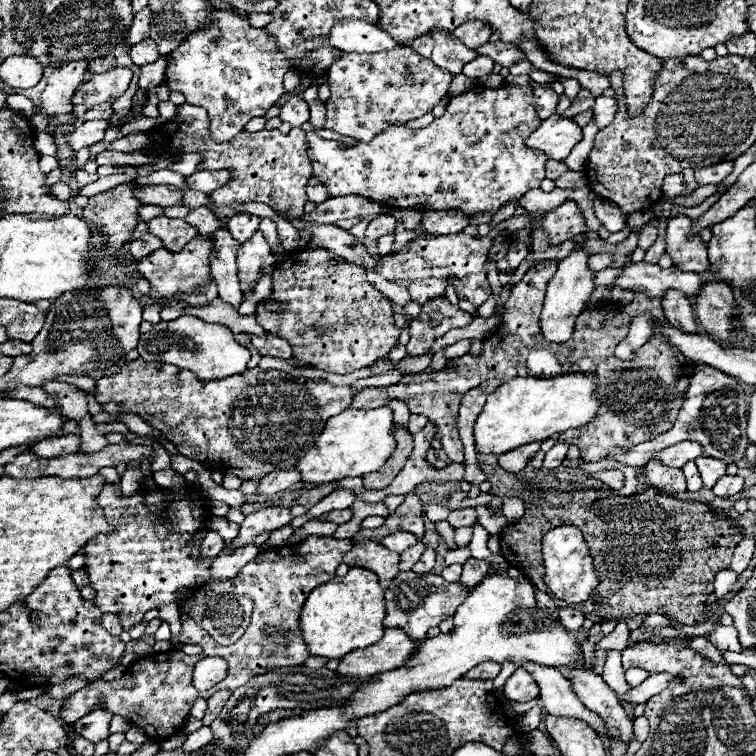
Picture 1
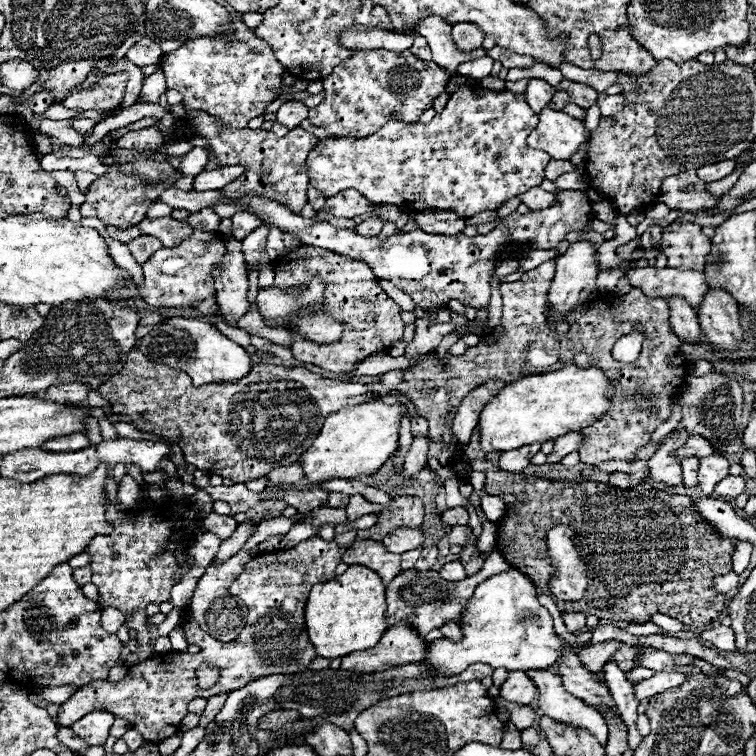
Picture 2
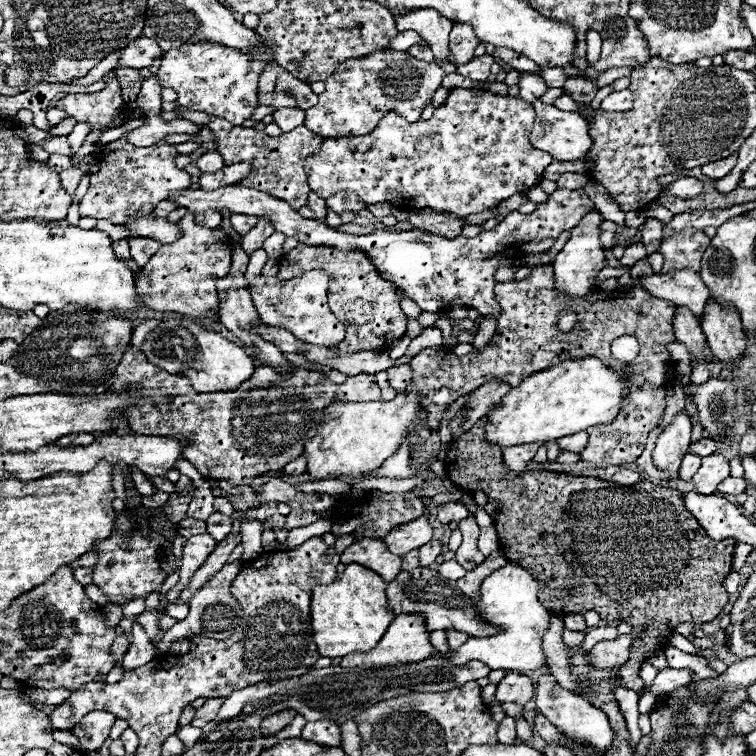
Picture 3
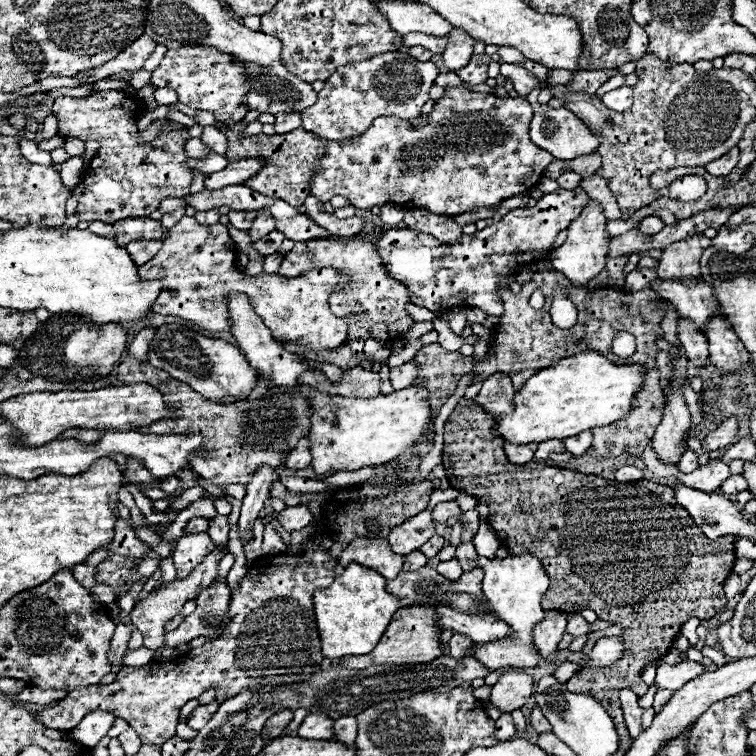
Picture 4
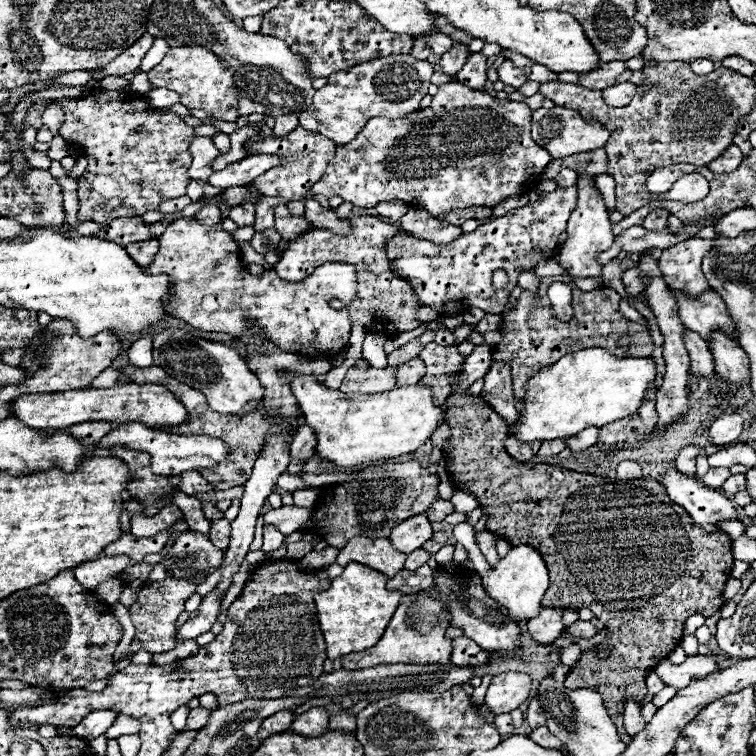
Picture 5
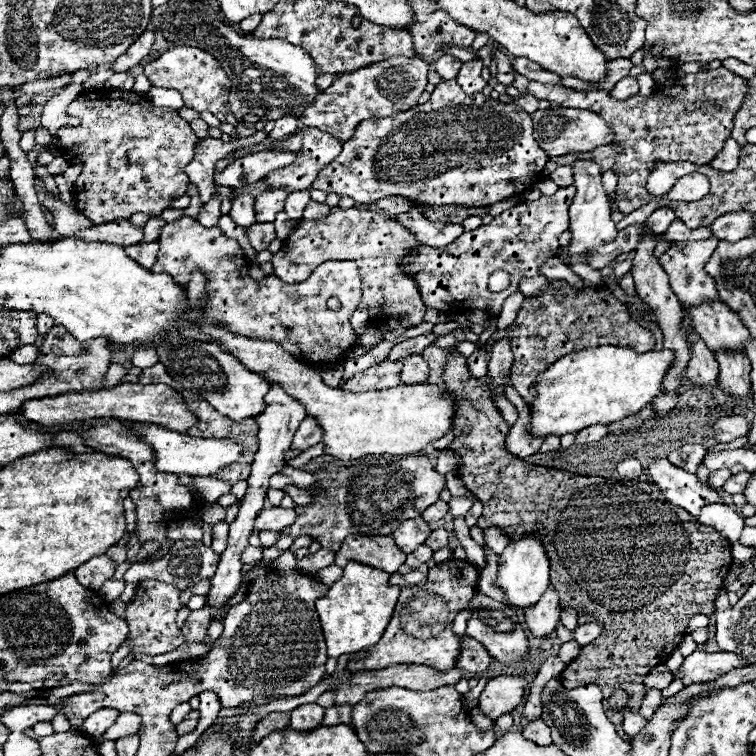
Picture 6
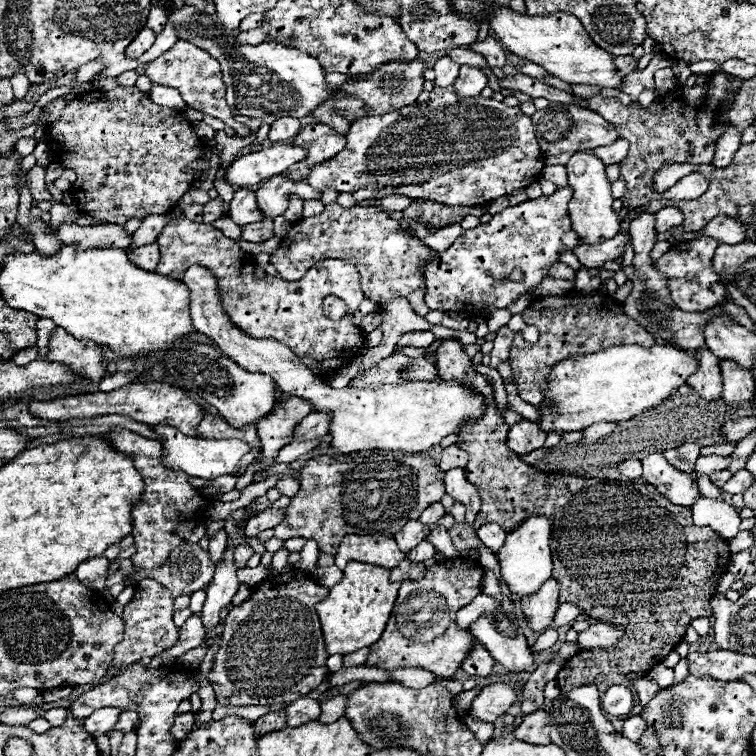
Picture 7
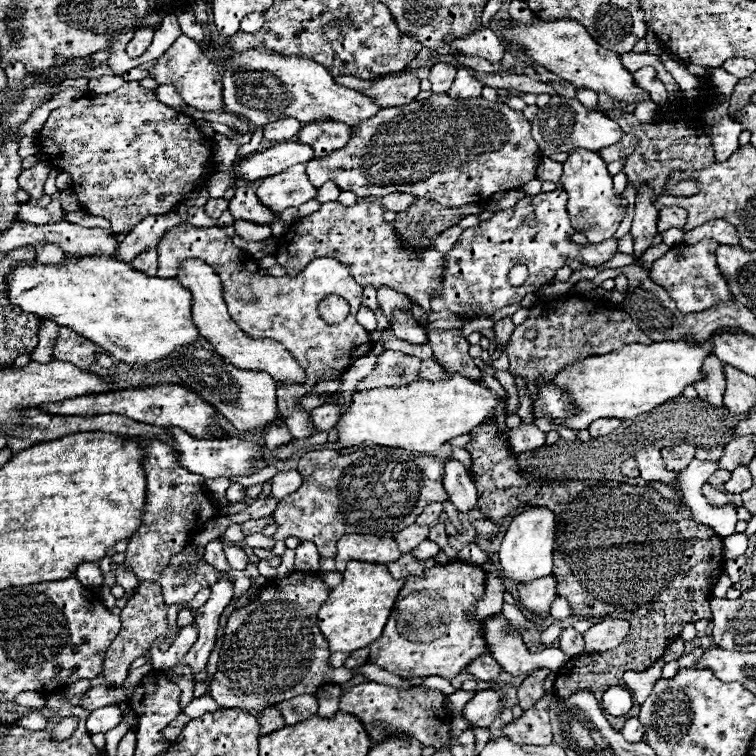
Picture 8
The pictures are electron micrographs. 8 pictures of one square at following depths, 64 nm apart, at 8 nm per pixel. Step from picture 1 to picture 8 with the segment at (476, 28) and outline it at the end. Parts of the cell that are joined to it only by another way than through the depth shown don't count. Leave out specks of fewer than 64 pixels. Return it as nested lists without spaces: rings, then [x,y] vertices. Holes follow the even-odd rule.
[[[436,62],[432,68],[430,68],[430,82],[432,82],[432,92],[436,94],[444,94],[450,90],[454,78],[456,78],[456,66],[448,64],[448,62]]]

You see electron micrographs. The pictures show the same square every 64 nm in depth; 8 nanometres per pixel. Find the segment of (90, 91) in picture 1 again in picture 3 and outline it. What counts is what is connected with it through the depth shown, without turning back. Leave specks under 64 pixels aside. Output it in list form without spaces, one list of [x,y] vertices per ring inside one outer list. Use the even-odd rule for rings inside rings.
[[[108,79],[106,87],[94,94],[68,94],[58,100],[58,108],[66,110],[70,118],[76,122],[88,122],[92,128],[114,124],[120,120],[120,112],[124,110],[122,89],[118,79]]]

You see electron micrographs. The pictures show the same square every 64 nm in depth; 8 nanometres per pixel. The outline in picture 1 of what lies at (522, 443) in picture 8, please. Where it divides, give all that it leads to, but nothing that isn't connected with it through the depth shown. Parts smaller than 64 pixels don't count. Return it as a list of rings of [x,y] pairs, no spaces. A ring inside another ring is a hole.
[[[532,442],[528,446],[520,446],[516,450],[510,450],[508,454],[500,454],[498,460],[500,460],[500,468],[504,468],[506,472],[520,472],[528,466],[530,458],[540,450],[540,442]]]

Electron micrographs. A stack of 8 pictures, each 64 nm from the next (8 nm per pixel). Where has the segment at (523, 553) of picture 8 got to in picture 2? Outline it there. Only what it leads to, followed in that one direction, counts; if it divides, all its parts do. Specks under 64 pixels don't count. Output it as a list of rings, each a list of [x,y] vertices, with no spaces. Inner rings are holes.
[[[518,570],[490,576],[478,584],[472,598],[466,602],[458,624],[462,630],[460,642],[452,642],[450,638],[428,642],[422,662],[428,666],[432,678],[456,676],[476,662],[496,668],[506,666],[508,670],[550,668],[558,664],[560,650],[564,650],[566,644],[566,640],[554,632],[550,612],[536,600],[534,584]]]

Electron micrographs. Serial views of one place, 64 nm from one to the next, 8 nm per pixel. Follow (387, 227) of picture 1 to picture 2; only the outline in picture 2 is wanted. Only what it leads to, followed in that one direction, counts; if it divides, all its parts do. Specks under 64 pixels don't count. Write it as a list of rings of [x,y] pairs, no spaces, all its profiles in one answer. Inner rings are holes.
[[[370,216],[370,218],[366,218],[365,221],[360,222],[356,228],[358,228],[358,234],[370,238],[370,236],[378,236],[380,230],[384,228],[384,224],[386,224],[384,218],[374,218],[374,216]]]

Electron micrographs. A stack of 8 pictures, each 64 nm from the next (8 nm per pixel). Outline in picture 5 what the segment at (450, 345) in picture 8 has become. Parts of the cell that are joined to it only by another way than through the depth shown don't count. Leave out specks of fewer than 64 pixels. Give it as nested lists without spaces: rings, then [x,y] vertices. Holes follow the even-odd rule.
[[[452,394],[448,406],[446,422],[450,426],[450,438],[442,444],[442,452],[452,486],[478,498],[480,506],[488,512],[486,528],[490,532],[496,532],[496,536],[510,542],[510,546],[530,544],[540,550],[550,572],[550,588],[544,594],[542,606],[562,610],[590,608],[594,616],[614,632],[614,638],[610,640],[614,648],[608,662],[576,664],[564,686],[568,690],[598,690],[608,714],[612,718],[622,716],[626,682],[620,680],[644,680],[648,670],[662,662],[682,640],[684,622],[692,614],[710,618],[724,606],[722,590],[734,562],[732,540],[726,534],[704,534],[686,510],[668,498],[664,484],[656,480],[610,480],[550,464],[534,466],[516,462],[504,450],[508,438],[506,420],[500,418],[480,396]]]

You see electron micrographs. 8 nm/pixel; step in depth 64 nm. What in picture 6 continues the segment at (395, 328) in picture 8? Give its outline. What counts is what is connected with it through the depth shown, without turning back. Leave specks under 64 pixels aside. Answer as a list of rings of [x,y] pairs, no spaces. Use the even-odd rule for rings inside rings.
[[[428,332],[428,334],[422,334],[422,336],[416,336],[416,338],[410,338],[410,340],[404,340],[400,344],[396,344],[390,354],[388,354],[388,360],[390,362],[400,362],[408,356],[414,356],[414,354],[422,354],[422,350],[426,346],[430,346],[432,342],[436,340],[436,334]]]

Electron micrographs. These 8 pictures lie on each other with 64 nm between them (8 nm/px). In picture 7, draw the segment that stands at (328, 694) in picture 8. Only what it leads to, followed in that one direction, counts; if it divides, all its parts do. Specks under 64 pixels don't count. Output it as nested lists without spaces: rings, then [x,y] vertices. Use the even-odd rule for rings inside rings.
[[[338,694],[332,700],[322,702],[322,714],[320,714],[318,720],[324,722],[324,724],[330,724],[330,722],[336,722],[344,716],[346,716],[346,702],[344,702],[344,696]]]

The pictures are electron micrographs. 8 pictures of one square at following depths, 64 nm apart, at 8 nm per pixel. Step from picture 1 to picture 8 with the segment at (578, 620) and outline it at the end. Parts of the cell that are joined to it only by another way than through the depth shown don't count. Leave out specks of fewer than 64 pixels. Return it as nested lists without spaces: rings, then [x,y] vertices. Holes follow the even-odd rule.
[[[602,620],[594,624],[588,632],[584,632],[584,648],[586,652],[604,652],[616,648],[628,634],[626,620]]]

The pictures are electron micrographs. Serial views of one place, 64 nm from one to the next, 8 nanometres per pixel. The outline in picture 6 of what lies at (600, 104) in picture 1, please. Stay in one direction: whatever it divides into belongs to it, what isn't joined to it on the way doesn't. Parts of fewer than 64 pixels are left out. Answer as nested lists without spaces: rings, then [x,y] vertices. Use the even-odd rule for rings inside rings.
[[[626,76],[620,82],[616,82],[616,86],[608,94],[614,100],[628,100],[630,96],[636,96],[638,94],[638,82],[636,82],[636,78]]]

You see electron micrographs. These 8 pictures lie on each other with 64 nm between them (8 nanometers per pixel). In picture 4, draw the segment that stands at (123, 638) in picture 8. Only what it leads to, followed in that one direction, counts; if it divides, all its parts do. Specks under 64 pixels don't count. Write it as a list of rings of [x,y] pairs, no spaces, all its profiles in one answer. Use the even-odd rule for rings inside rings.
[[[228,544],[216,546],[214,552],[208,554],[208,556],[204,558],[204,562],[200,562],[200,566],[196,566],[196,570],[192,570],[192,574],[190,574],[188,578],[184,578],[184,580],[174,580],[170,586],[162,586],[154,596],[146,596],[146,598],[130,612],[130,618],[132,618],[134,626],[136,626],[136,628],[142,632],[142,636],[144,636],[144,646],[146,646],[146,648],[158,650],[158,648],[164,646],[164,644],[162,644],[162,642],[164,642],[164,634],[166,634],[166,632],[164,632],[164,624],[166,624],[170,618],[174,618],[174,616],[182,610],[184,602],[194,600],[196,594],[198,594],[200,590],[204,590],[204,586],[210,586],[210,584],[212,584],[214,576],[218,574],[218,562],[224,558],[224,554],[228,554]]]

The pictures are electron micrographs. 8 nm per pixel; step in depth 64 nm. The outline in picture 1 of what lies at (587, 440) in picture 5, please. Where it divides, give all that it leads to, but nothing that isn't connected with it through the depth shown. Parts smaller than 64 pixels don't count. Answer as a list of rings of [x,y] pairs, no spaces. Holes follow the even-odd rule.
[[[558,442],[552,450],[548,450],[546,458],[544,458],[544,464],[542,464],[542,472],[544,474],[554,472],[554,468],[558,468],[560,462],[566,458],[566,452],[568,452],[568,444],[564,444],[564,442]]]

